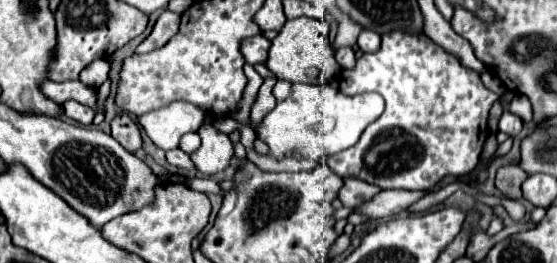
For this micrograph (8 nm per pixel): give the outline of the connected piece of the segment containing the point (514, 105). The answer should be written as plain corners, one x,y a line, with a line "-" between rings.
520,94
514,96
512,102
510,102
510,106
508,106
508,110
512,114
518,114
524,122
532,120
532,104
530,104
530,100
526,96
520,96

